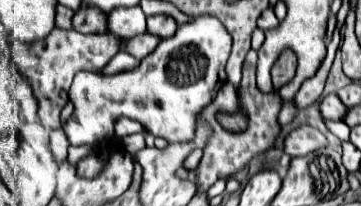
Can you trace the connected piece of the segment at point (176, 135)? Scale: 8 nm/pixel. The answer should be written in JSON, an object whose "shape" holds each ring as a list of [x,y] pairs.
{"shape":[[[198,16],[178,26],[174,36],[164,38],[156,46],[156,50],[150,52],[144,60],[140,60],[140,64],[132,70],[124,70],[114,76],[100,76],[92,72],[76,74],[72,88],[70,88],[70,102],[74,104],[74,112],[64,126],[64,132],[70,144],[72,146],[82,146],[82,144],[106,146],[108,140],[112,138],[116,120],[122,116],[140,122],[146,128],[146,132],[150,132],[152,136],[164,138],[168,144],[194,140],[196,114],[214,100],[216,90],[224,82],[224,76],[226,76],[224,66],[230,56],[230,44],[232,44],[232,38],[216,16]]]}

